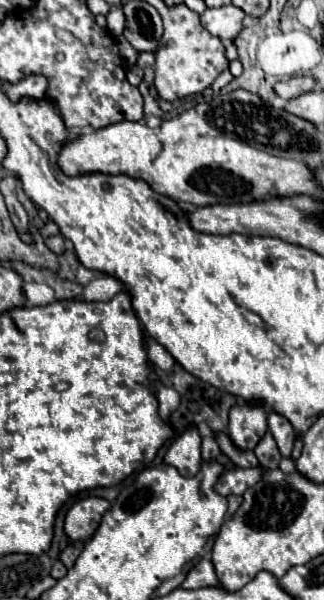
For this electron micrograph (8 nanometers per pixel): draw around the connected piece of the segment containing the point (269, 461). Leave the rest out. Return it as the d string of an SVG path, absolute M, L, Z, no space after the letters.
M265 433L265 437L259 441L259 445L253 449L259 463L267 469L277 469L279 461L281 461L281 453L277 449L277 443L273 441L271 433Z

